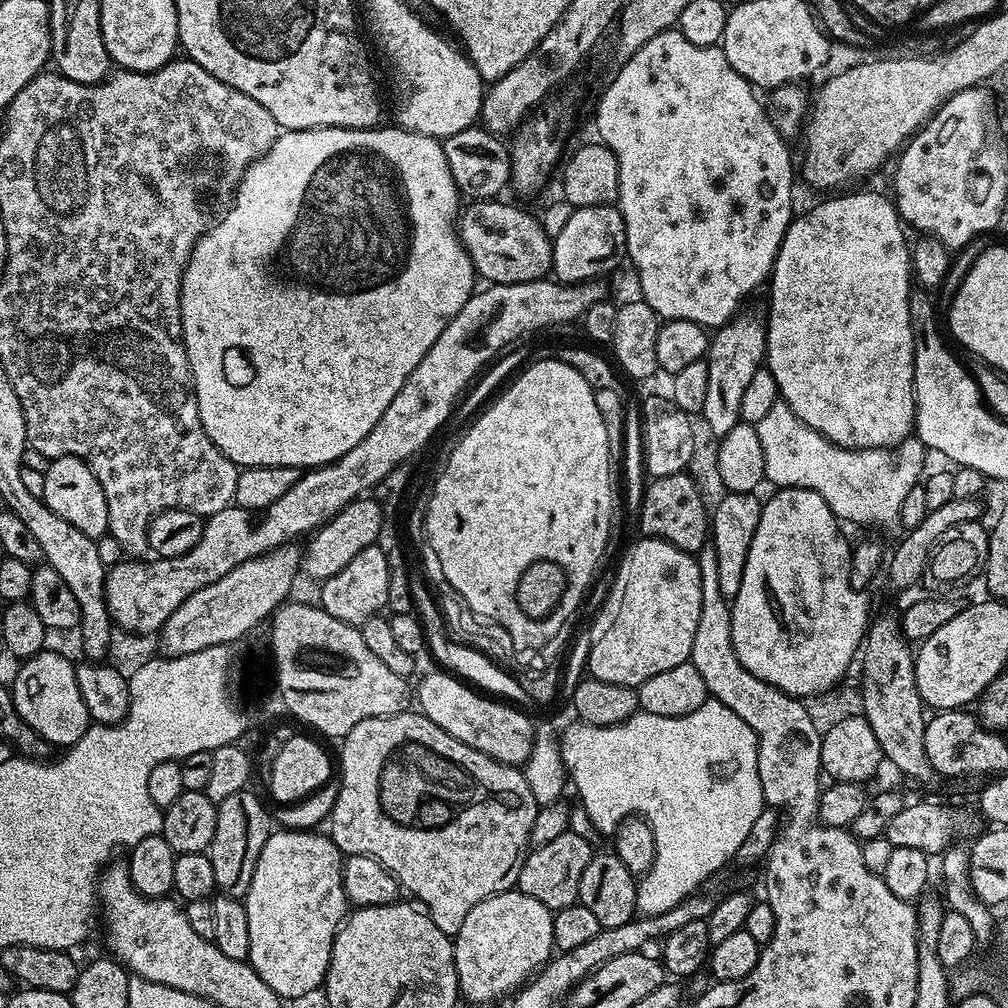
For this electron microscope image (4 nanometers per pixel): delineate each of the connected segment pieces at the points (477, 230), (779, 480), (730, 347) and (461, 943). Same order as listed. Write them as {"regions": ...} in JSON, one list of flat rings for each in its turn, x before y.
{"regions":[[[484,202,473,212,465,211,459,223,458,231,473,269,492,284,525,284,545,279,552,272,553,237,546,234,535,215,510,204,496,203,500,202]],[[778,402,755,424,758,442,762,442,762,458,767,483,781,488,805,488,814,490,830,506,837,521,849,520,852,524,873,524,884,532,901,531,900,511,902,501,912,488,921,483,926,449,919,438,904,441,904,456,892,456,891,451,872,448,861,452,839,448,822,434,806,426,790,410,790,406]],[[744,312,732,316,711,333,706,353,710,379,706,385,706,402,702,419,716,438,726,435,740,420,742,394,750,378,765,363,768,351,768,326,763,315]],[[519,890,500,892,471,908,466,914,466,922,462,922,456,932,452,945,456,977,463,999,465,996,468,1000,496,1000,499,996,506,995,511,988,519,989,529,979,530,974,548,964,554,952,552,918,553,913,546,906,542,906,538,898,530,898]]]}

